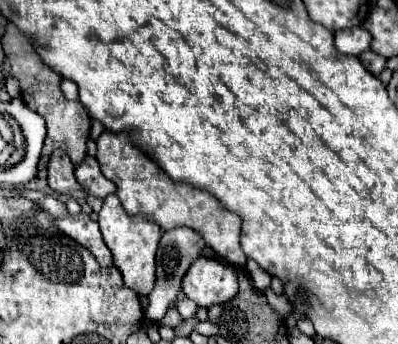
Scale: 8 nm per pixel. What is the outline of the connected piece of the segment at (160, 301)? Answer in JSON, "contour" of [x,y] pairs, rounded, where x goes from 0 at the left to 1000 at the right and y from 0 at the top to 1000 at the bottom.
{"contour":[[[445,660],[445,666],[410,677],[410,689],[399,701],[399,724],[394,724],[394,828],[374,852],[374,887],[364,898],[364,922],[374,933],[410,927],[415,904],[445,875],[445,863],[455,852],[455,811],[470,794],[470,782],[480,776],[480,765],[500,747],[510,718],[515,718],[515,695],[490,666]]]}

